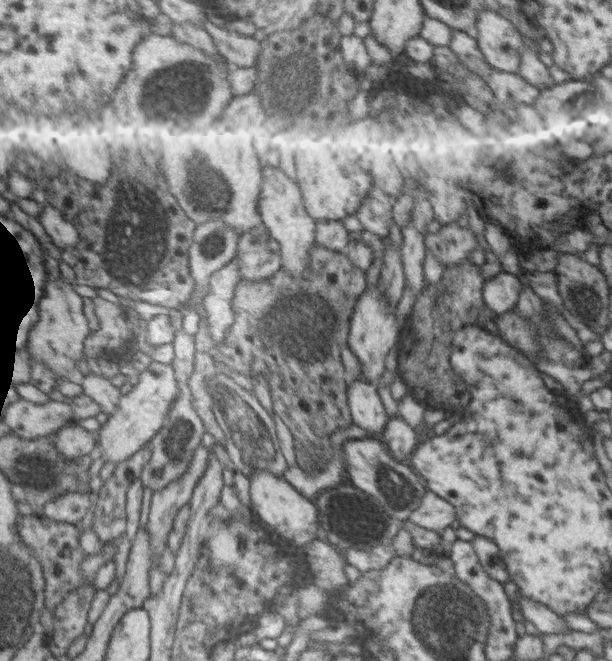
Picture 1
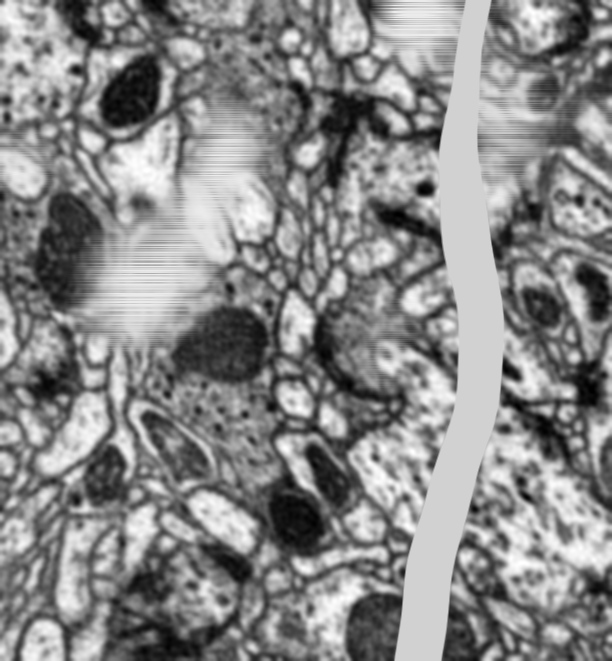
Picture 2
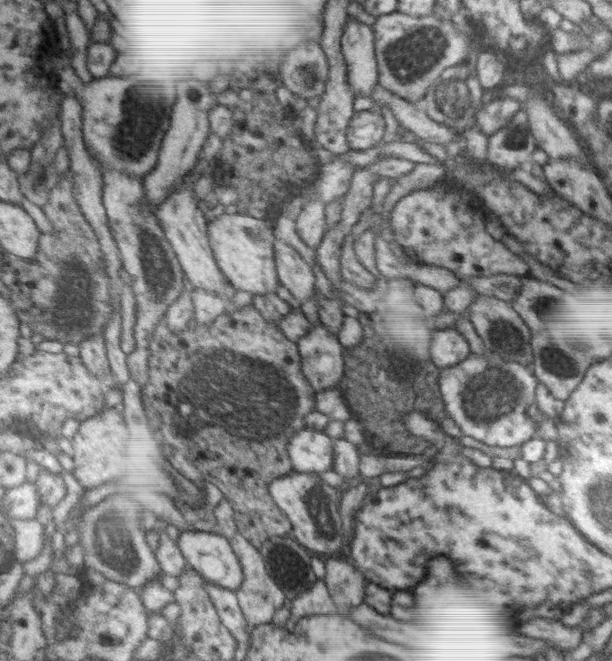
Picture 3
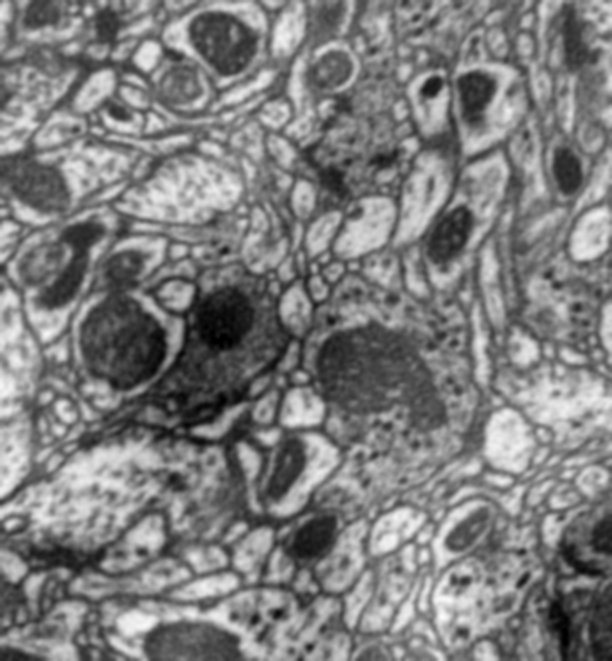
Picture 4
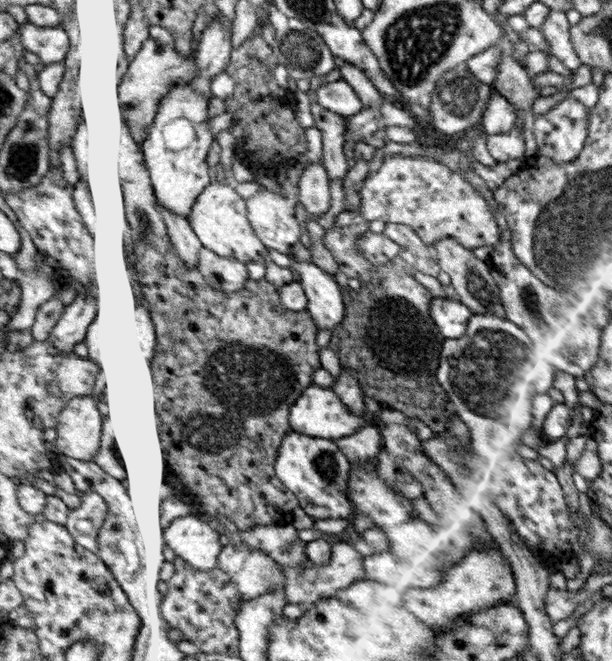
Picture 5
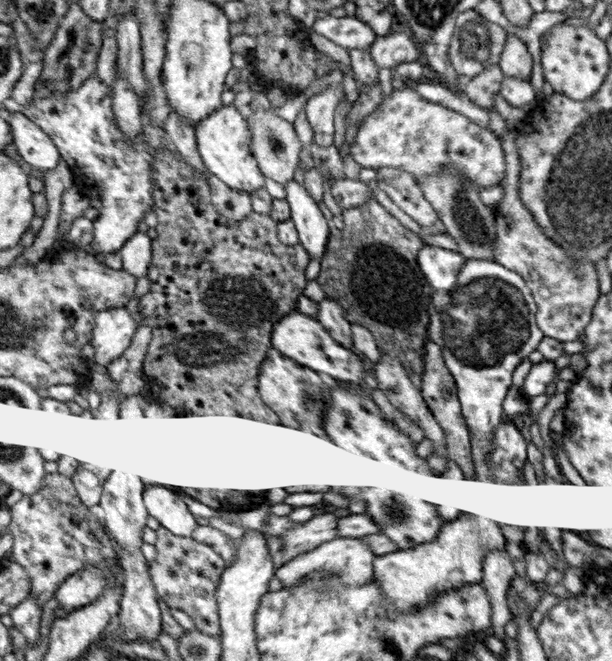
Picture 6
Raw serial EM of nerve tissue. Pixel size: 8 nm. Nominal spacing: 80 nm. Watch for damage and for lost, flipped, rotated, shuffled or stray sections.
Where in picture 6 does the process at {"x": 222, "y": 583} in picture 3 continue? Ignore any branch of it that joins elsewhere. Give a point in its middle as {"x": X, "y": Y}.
{"x": 167, "y": 508}

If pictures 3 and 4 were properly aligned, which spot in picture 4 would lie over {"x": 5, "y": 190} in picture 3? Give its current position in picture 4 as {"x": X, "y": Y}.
{"x": 600, "y": 189}

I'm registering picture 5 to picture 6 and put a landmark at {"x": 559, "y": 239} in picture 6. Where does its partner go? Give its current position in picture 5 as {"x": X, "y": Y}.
{"x": 546, "y": 287}

